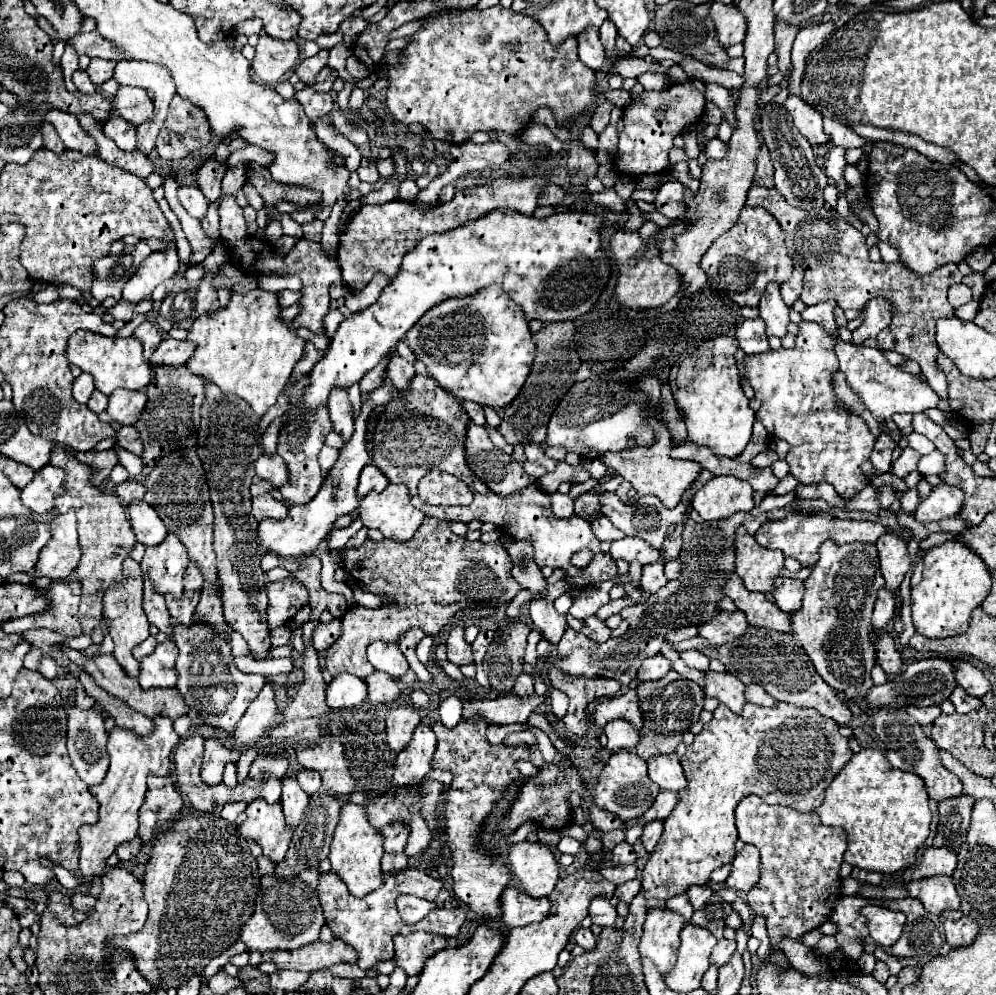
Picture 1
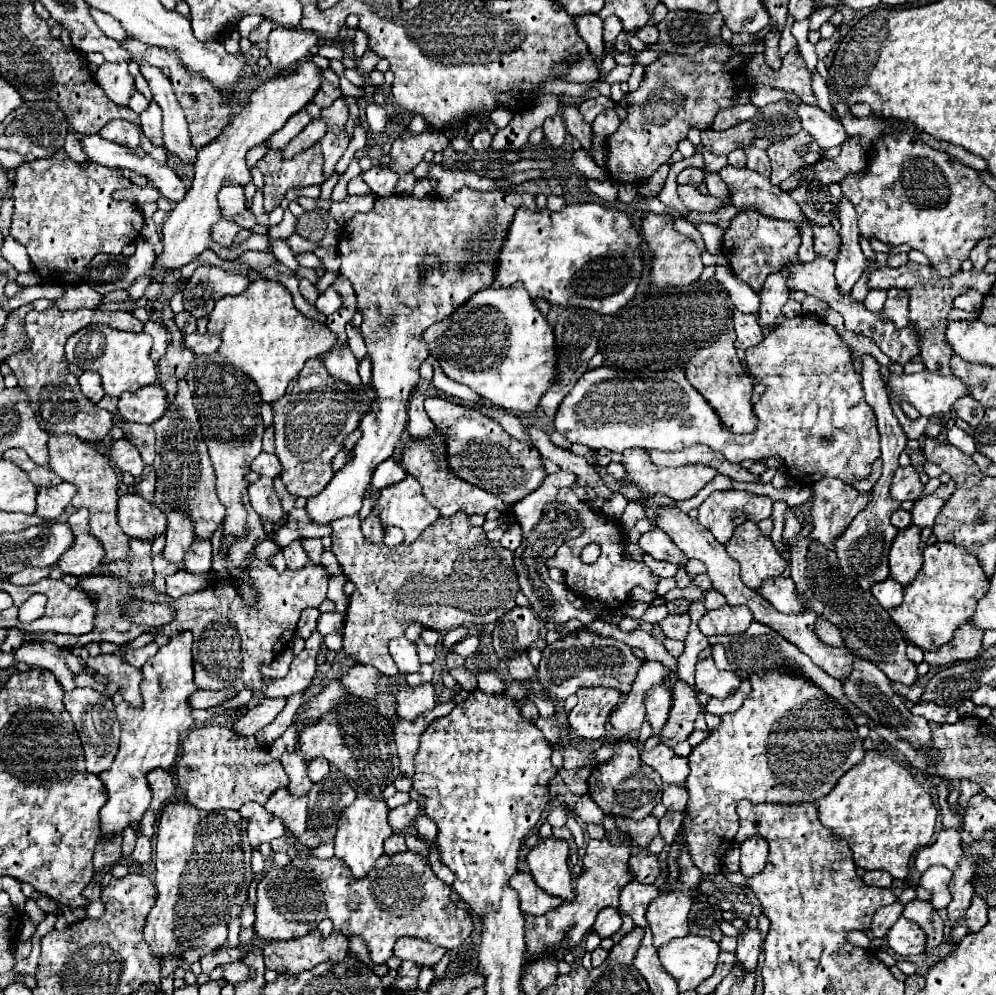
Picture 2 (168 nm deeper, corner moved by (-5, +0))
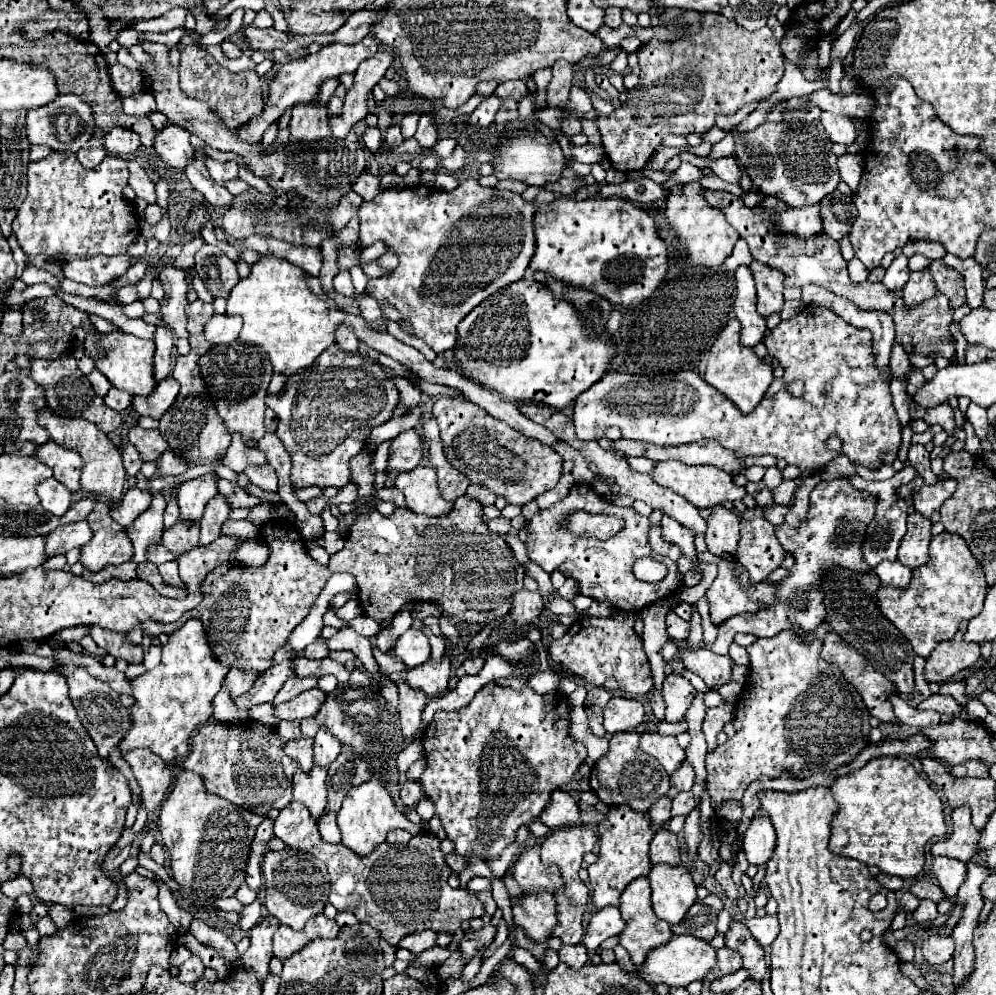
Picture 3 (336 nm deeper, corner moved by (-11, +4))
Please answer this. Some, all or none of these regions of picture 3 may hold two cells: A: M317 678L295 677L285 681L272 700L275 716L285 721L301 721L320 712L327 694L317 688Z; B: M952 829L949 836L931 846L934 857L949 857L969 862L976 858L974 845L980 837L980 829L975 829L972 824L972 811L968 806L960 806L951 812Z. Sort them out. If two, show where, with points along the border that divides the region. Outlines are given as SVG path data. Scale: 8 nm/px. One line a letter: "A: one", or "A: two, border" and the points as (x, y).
A: two, border (316, 687), (305, 689), (291, 699), (273, 706)
B: one

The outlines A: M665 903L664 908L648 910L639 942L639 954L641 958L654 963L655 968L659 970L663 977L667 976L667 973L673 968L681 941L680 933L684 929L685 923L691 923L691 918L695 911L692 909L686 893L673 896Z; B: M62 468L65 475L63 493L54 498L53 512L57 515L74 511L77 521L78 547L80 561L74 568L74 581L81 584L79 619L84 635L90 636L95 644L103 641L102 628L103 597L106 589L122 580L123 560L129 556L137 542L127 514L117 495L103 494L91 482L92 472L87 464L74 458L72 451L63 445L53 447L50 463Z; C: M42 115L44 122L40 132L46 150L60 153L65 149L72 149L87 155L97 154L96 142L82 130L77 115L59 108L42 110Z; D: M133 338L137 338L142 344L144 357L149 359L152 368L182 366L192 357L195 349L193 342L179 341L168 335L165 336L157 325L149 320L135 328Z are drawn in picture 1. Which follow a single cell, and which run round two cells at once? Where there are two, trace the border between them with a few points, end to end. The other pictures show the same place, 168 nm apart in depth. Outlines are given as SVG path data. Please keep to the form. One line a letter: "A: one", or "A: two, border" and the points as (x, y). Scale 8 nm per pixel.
A: two, border (664, 908), (673, 910), (685, 922)
B: one
C: two, border (44, 122), (48, 122), (54, 128), (65, 148)
D: two, border (164, 335), (156, 347), (149, 358)

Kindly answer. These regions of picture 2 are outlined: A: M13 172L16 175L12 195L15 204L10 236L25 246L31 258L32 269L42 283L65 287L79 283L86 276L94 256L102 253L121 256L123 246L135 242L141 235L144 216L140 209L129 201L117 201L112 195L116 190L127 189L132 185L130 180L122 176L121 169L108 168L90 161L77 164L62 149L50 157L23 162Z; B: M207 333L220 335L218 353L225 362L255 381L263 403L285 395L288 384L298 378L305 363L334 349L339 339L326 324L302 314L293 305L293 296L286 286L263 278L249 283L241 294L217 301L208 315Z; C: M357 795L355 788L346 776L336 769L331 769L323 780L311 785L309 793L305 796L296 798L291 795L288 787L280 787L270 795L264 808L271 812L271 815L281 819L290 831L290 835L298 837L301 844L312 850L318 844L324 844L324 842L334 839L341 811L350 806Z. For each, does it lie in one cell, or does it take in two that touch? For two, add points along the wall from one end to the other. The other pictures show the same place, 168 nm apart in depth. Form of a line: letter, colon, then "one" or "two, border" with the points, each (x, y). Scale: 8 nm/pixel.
A: one
B: one
C: two, border (306, 795), (308, 799), (307, 823), (298, 837)

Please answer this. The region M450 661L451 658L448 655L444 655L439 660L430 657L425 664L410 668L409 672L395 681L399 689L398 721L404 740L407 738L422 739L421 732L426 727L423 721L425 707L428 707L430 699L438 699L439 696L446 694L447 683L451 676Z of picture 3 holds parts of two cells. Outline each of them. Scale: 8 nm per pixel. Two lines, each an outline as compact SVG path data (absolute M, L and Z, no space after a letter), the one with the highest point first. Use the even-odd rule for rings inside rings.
M448 655L439 660L430 657L425 664L410 668L402 678L409 687L425 692L429 699L438 699L446 694L448 688L447 683L451 676L450 661Z
M402 677L395 682L399 689L398 721L402 737L404 740L407 738L422 739L421 732L426 727L423 715L430 699L425 692L409 687Z

